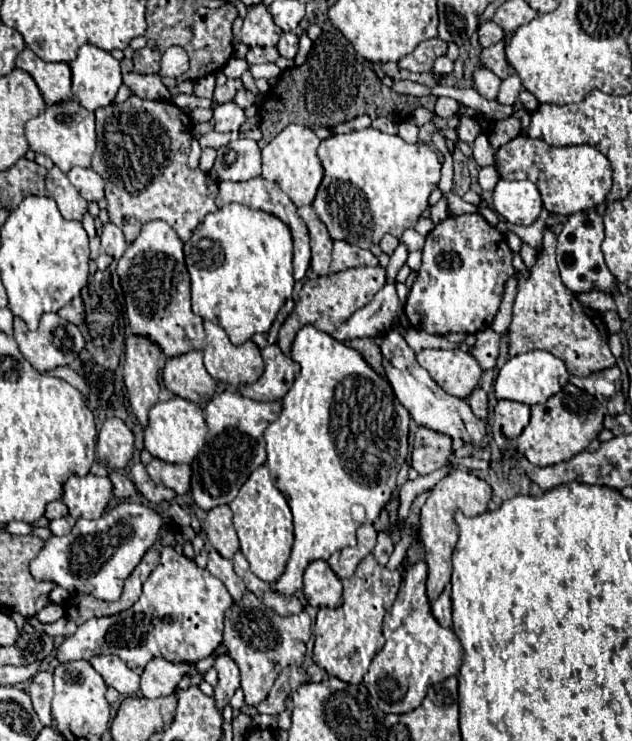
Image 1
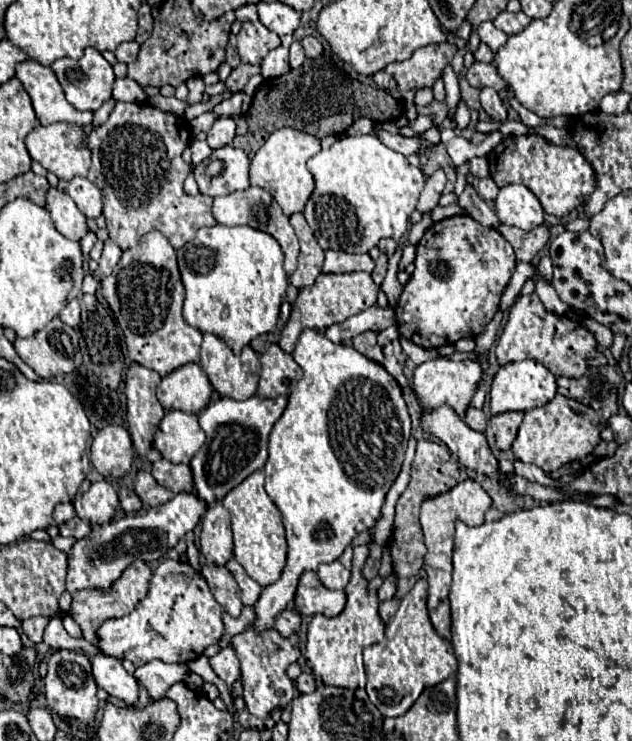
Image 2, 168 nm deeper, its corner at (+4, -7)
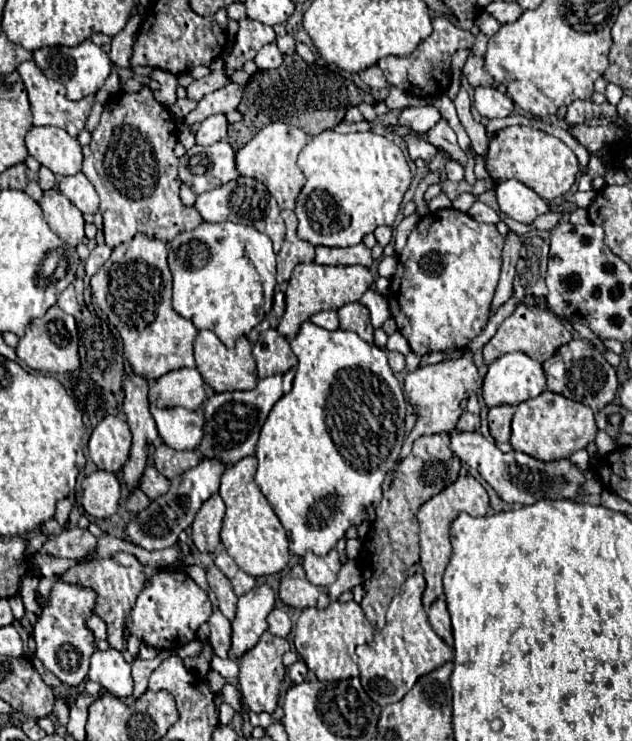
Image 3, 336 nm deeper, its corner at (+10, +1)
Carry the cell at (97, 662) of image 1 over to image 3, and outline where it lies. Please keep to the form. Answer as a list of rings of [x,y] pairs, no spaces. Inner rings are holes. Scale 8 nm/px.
[[[115,649],[95,651],[91,657],[89,679],[101,683],[109,693],[117,697],[129,697],[133,693],[131,667],[123,659],[123,653]]]

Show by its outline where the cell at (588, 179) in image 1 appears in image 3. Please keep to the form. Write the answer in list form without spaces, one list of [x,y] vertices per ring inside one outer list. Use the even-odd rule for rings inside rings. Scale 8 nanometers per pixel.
[[[525,125],[505,127],[497,131],[495,137],[489,141],[489,153],[485,155],[485,165],[495,183],[517,179],[527,187],[531,187],[545,201],[565,197],[579,175],[577,155],[561,139],[547,135],[541,129]]]

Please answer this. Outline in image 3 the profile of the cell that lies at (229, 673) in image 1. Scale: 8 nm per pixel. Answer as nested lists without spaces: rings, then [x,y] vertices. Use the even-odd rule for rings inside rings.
[[[213,611],[209,619],[211,635],[209,635],[209,645],[213,647],[213,653],[221,659],[229,657],[231,649],[231,623],[221,611]]]

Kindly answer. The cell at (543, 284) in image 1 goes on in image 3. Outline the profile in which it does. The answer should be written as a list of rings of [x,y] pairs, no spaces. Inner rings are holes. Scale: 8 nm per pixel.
[[[519,303],[517,309],[501,323],[501,327],[497,329],[495,337],[483,347],[483,357],[487,363],[493,363],[497,357],[511,353],[511,351],[523,351],[529,357],[533,357],[535,361],[543,363],[547,359],[551,359],[557,349],[565,343],[569,343],[573,337],[567,331],[567,327],[561,323],[561,319],[551,313],[551,311],[541,311],[539,307],[529,307],[525,303]]]

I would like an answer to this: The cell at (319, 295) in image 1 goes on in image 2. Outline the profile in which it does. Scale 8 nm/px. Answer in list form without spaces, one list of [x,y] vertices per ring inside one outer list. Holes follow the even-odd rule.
[[[321,273],[313,285],[299,289],[299,295],[295,303],[291,305],[291,317],[285,329],[281,331],[279,347],[285,353],[291,353],[297,345],[297,339],[303,329],[315,329],[315,331],[325,331],[329,325],[341,323],[351,315],[357,315],[369,307],[375,305],[379,293],[379,285],[371,279],[369,273]]]

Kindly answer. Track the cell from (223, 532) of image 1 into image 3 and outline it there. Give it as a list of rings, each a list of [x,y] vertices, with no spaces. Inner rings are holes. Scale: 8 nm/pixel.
[[[215,493],[211,495],[201,509],[195,515],[195,521],[191,525],[193,529],[193,543],[201,553],[213,553],[217,545],[221,543],[219,531],[221,531],[221,521],[225,515],[225,505],[223,499]]]

